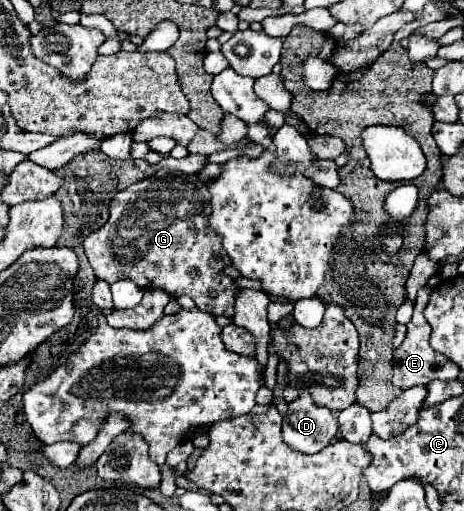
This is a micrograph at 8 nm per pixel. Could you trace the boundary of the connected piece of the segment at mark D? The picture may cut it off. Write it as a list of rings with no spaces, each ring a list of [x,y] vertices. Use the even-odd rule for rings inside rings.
[[[309,394],[299,396],[289,404],[289,412],[283,416],[283,442],[303,454],[315,454],[323,450],[337,434],[337,420],[331,410],[317,406]]]

